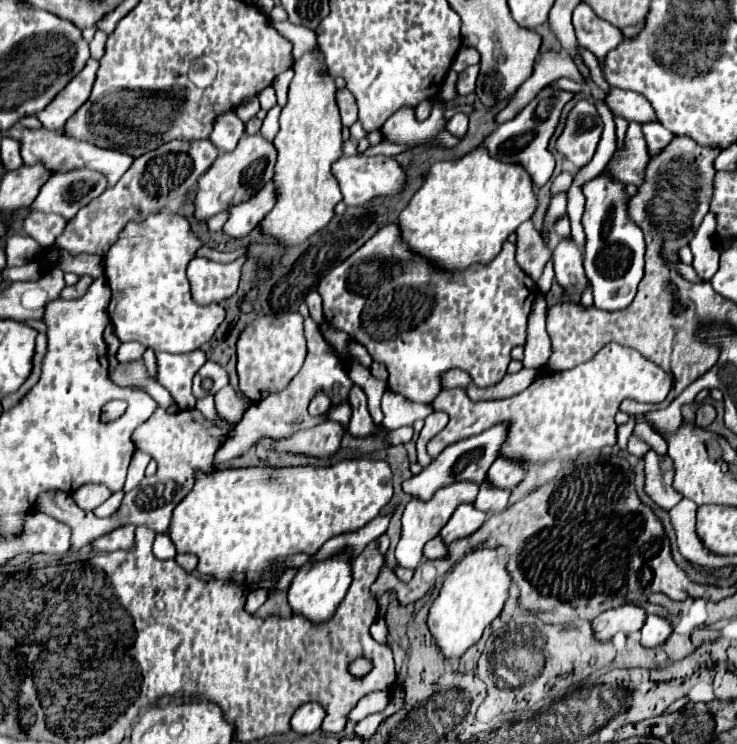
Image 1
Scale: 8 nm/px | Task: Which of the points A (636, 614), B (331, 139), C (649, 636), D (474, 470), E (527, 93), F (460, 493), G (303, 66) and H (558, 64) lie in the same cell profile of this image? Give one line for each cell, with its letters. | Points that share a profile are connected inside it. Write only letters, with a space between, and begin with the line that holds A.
A
B G
C
D
E H
F

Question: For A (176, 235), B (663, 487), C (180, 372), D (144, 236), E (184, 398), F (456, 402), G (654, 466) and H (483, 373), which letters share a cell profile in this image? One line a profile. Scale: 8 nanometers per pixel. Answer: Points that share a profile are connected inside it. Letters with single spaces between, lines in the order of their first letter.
A D
B G
C E
F
H

